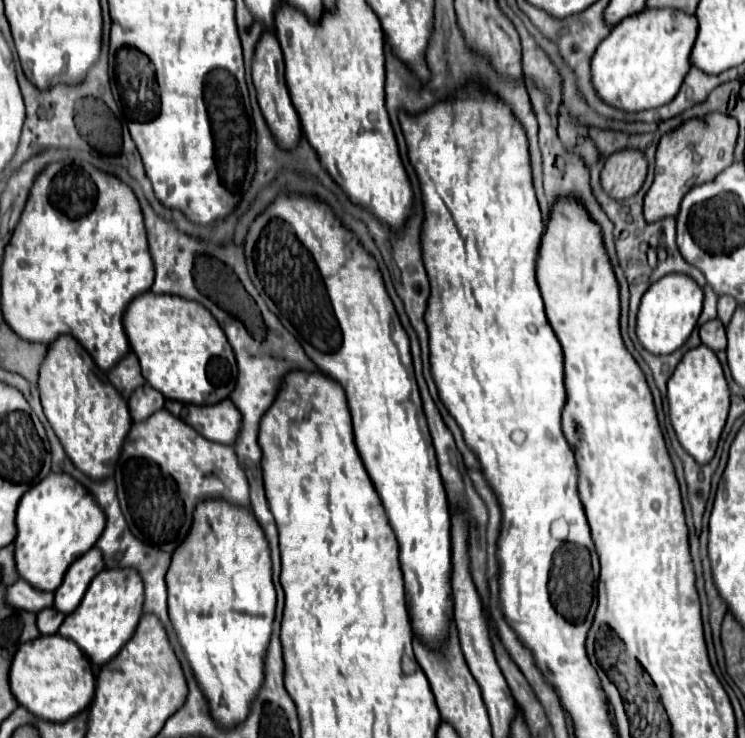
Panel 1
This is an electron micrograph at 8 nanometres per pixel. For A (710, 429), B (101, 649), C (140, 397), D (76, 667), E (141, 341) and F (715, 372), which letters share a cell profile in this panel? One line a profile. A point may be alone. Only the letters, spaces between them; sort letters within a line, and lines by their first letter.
A F
B
C
D
E

